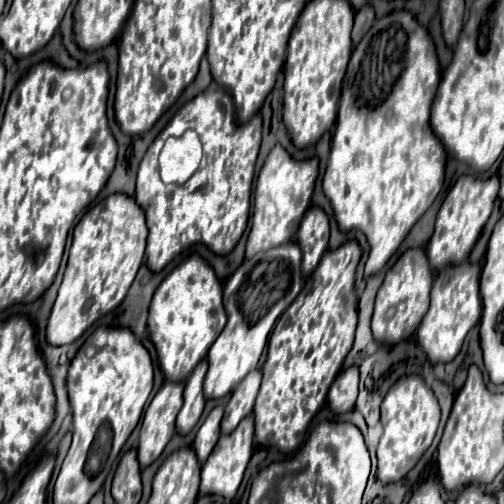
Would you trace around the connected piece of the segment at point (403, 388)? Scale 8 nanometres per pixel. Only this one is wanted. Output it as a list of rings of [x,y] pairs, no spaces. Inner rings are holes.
[[[420,376],[400,378],[382,402],[384,434],[378,444],[378,480],[382,484],[402,480],[430,448],[440,424],[440,406],[434,392]]]

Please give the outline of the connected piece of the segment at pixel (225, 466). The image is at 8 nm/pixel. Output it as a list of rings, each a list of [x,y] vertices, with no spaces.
[[[248,416],[238,424],[238,428],[232,434],[220,436],[216,448],[212,450],[212,456],[202,466],[200,494],[216,494],[216,496],[232,500],[240,488],[240,482],[244,478],[244,472],[252,454],[254,454],[254,420],[252,416]]]

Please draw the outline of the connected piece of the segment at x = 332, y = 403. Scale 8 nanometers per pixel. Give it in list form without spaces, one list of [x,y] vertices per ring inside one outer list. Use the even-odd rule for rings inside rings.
[[[352,366],[336,376],[328,392],[328,406],[334,414],[344,414],[354,408],[358,398],[358,368]]]

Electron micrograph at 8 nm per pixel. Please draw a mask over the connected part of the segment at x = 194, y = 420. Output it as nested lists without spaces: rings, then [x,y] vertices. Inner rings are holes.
[[[202,360],[196,370],[190,374],[190,378],[186,380],[186,388],[184,388],[184,406],[176,418],[176,432],[180,436],[186,436],[200,420],[202,412],[204,412],[204,392],[202,392],[202,384],[208,372],[208,362]]]

